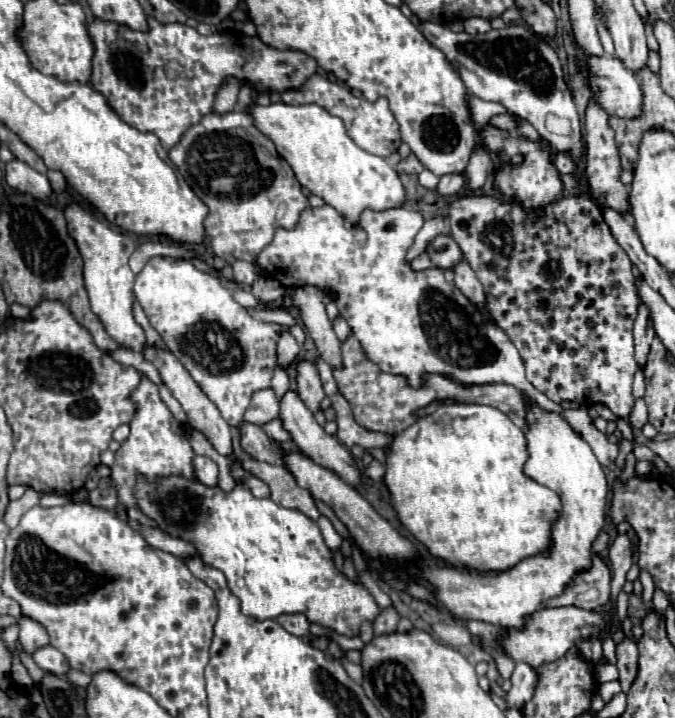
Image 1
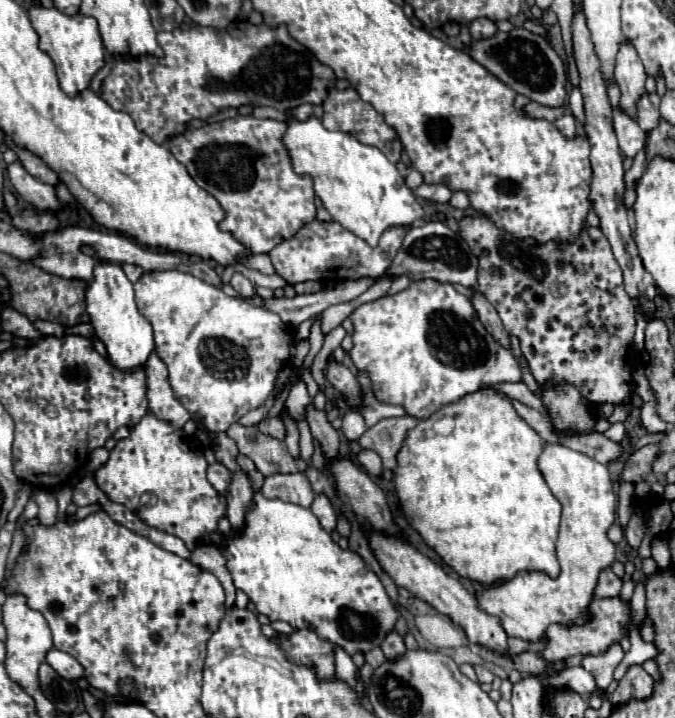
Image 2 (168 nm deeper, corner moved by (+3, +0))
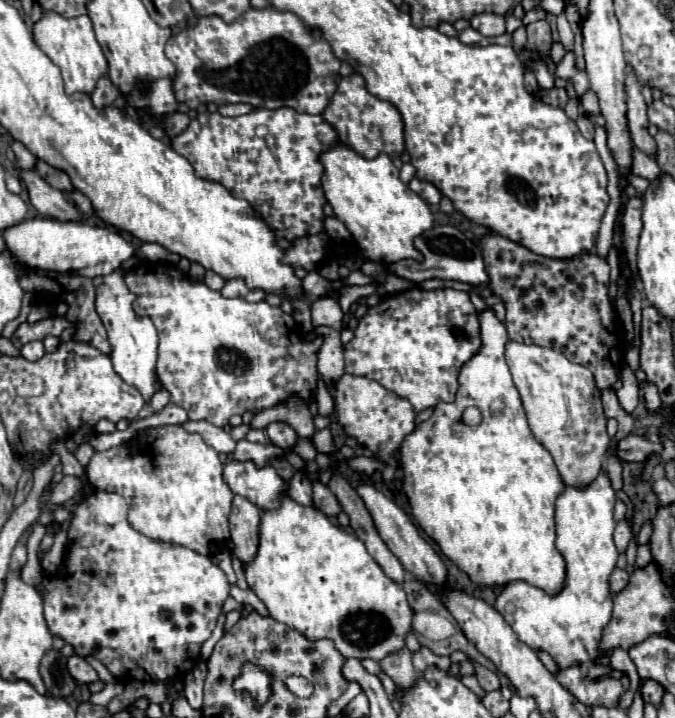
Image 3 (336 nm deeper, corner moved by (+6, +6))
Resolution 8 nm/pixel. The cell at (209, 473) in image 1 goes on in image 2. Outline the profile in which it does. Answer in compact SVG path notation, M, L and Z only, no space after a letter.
M219 462L209 464L209 468L207 468L207 480L211 482L211 486L213 486L217 492L225 492L229 478L231 478L231 476L229 476L227 468L223 468L223 464L219 464Z

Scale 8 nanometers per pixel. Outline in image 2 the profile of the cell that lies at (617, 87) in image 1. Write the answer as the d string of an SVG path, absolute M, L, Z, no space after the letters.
M643 94L639 100L637 100L637 116L635 116L635 122L639 124L641 130L649 132L651 128L655 128L655 124L659 124L659 96L657 94Z

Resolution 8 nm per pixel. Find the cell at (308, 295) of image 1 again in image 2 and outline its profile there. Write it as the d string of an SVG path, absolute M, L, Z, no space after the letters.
M331 360L325 368L325 378L335 386L335 390L347 394L349 404L359 404L361 402L361 386L359 386L357 378L351 374L351 370L347 366L343 366L341 362Z

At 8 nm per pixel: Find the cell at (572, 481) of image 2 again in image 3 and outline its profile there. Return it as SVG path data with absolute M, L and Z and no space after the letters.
M606 470L600 472L600 476L586 488L572 488L566 486L566 490L556 500L556 548L566 560L566 584L560 594L548 596L544 590L530 586L526 582L510 582L502 594L496 598L496 610L504 616L504 620L510 624L510 628L518 634L518 640L528 644L532 650L544 650L548 652L560 668L568 666L580 666L580 664L594 664L594 660L600 654L600 640L602 630L612 618L612 594L610 594L610 574L616 568L618 550L612 540L614 532L614 502L616 494L610 486Z

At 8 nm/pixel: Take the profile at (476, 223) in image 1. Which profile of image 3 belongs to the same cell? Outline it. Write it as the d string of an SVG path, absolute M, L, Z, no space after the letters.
M498 234L484 236L480 246L492 278L488 286L506 306L504 324L510 340L560 350L568 360L588 366L598 388L612 386L618 380L622 358L620 330L608 300L608 262L594 252L568 260L536 256L528 248Z

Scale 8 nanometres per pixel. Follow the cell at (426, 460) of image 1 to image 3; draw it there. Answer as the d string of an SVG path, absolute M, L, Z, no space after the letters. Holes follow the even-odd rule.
M490 308L478 312L478 320L482 346L460 370L456 400L452 404L440 402L434 414L426 422L420 422L402 442L400 466L404 472L404 492L420 528L472 582L488 588L504 588L510 582L522 580L554 596L564 588L566 580L566 562L554 544L554 502L564 492L566 484L550 452L536 442L528 428L526 412L504 360L504 350L510 342L506 326ZM468 406L480 408L482 422L478 426L466 426L462 422L462 412Z

